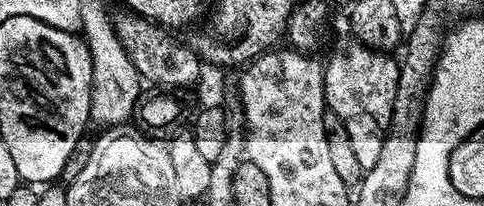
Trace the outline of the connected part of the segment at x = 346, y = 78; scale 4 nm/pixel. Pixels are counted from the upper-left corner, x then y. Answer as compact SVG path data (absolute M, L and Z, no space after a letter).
M348 41L331 60L326 60L323 69L323 102L326 110L345 125L349 145L353 145L353 154L364 172L372 171L379 163L385 138L384 125L390 124L395 105L399 63L391 58L390 54L375 51L363 43Z

